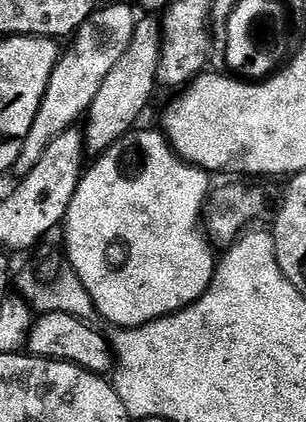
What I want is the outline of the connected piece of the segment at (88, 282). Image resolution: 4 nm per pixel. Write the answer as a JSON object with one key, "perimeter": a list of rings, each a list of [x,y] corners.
{"perimeter":[[[138,127],[129,133],[119,143],[115,143],[105,153],[96,158],[97,161],[88,166],[82,172],[81,182],[75,191],[75,199],[71,199],[71,207],[67,211],[63,222],[65,229],[65,249],[69,252],[69,261],[72,272],[76,273],[77,278],[87,287],[87,295],[91,295],[93,308],[96,316],[102,317],[105,321],[110,321],[113,327],[117,329],[134,329],[140,325],[151,323],[160,317],[166,317],[172,313],[178,313],[180,309],[185,309],[189,305],[195,304],[198,299],[207,291],[211,283],[213,273],[217,269],[218,258],[213,257],[214,246],[208,237],[205,236],[203,228],[203,214],[205,212],[205,203],[209,200],[211,192],[210,174],[204,169],[197,168],[196,165],[188,165],[181,156],[169,145],[169,139],[164,132],[153,129],[144,129]]]}

